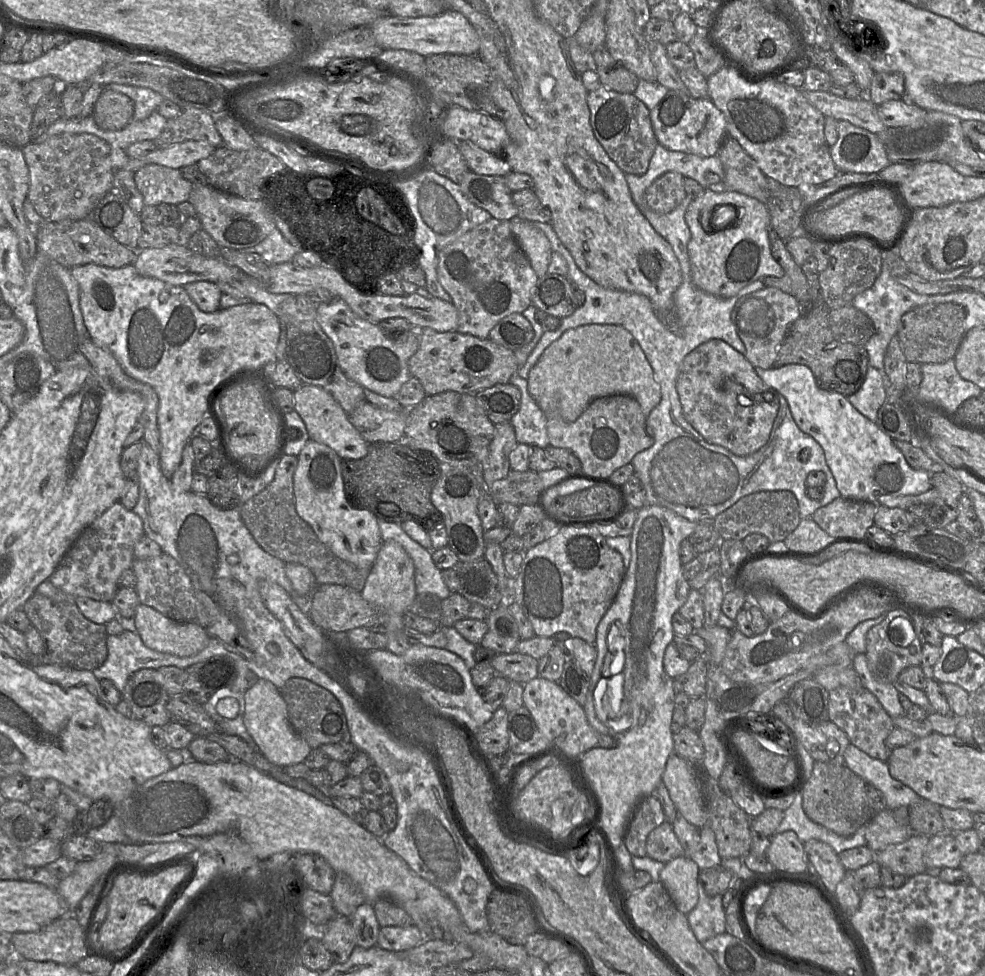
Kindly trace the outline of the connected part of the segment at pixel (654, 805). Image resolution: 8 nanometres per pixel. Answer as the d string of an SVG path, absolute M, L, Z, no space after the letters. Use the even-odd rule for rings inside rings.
M653 795L641 800L628 825L624 844L632 856L645 857L646 840L649 833L660 826L665 819L661 803Z

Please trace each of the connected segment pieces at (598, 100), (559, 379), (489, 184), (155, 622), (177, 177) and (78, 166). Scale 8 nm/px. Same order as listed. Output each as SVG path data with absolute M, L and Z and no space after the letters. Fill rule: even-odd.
M599 83L589 87L587 103L593 134L609 157L625 174L646 173L658 145L650 120L651 110L634 94L619 93Z
M587 324L565 331L551 343L528 374L528 392L547 417L574 422L595 399L612 395L628 395L640 405L646 417L661 400L660 385L656 382L646 356L633 335L620 325Z
M470 170L459 183L461 192L476 206L488 211L499 220L508 220L518 215L512 202L512 193L504 177L480 175Z
M139 604L135 626L146 647L178 657L190 657L209 642L206 629L196 623L174 621L154 608Z
M148 164L134 172L134 181L145 205L161 203L178 205L188 201L193 184L184 179L179 169Z
M63 133L43 143L30 142L23 149L30 174L27 198L45 221L88 218L98 202L113 188L110 146L89 133Z

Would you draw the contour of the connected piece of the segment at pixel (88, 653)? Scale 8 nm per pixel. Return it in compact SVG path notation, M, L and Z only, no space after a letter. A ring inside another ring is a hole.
M35 593L22 609L45 640L44 664L93 671L106 661L108 635L105 624L96 624L88 620L75 603L57 602Z

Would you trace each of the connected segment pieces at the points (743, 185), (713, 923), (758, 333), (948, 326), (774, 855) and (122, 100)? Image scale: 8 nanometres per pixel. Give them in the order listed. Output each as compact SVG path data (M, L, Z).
M726 136L717 156L724 170L720 188L739 192L767 204L770 195L767 177L736 139Z
M699 882L697 885L698 902L695 908L687 914L689 926L700 943L705 942L718 934L725 932L725 909L722 906L722 894L709 896L705 893L703 885Z
M764 287L737 301L731 312L731 320L746 348L744 356L753 367L770 369L775 366L777 350L789 327L800 316L798 300L774 287Z
M952 302L925 304L905 313L900 320L897 336L906 360L928 364L954 359L965 336L966 316L965 307Z
M794 831L774 834L766 851L767 859L779 870L788 872L810 872L806 862L804 843Z
M103 90L94 105L92 116L101 129L119 131L132 121L133 113L133 101L128 96Z

